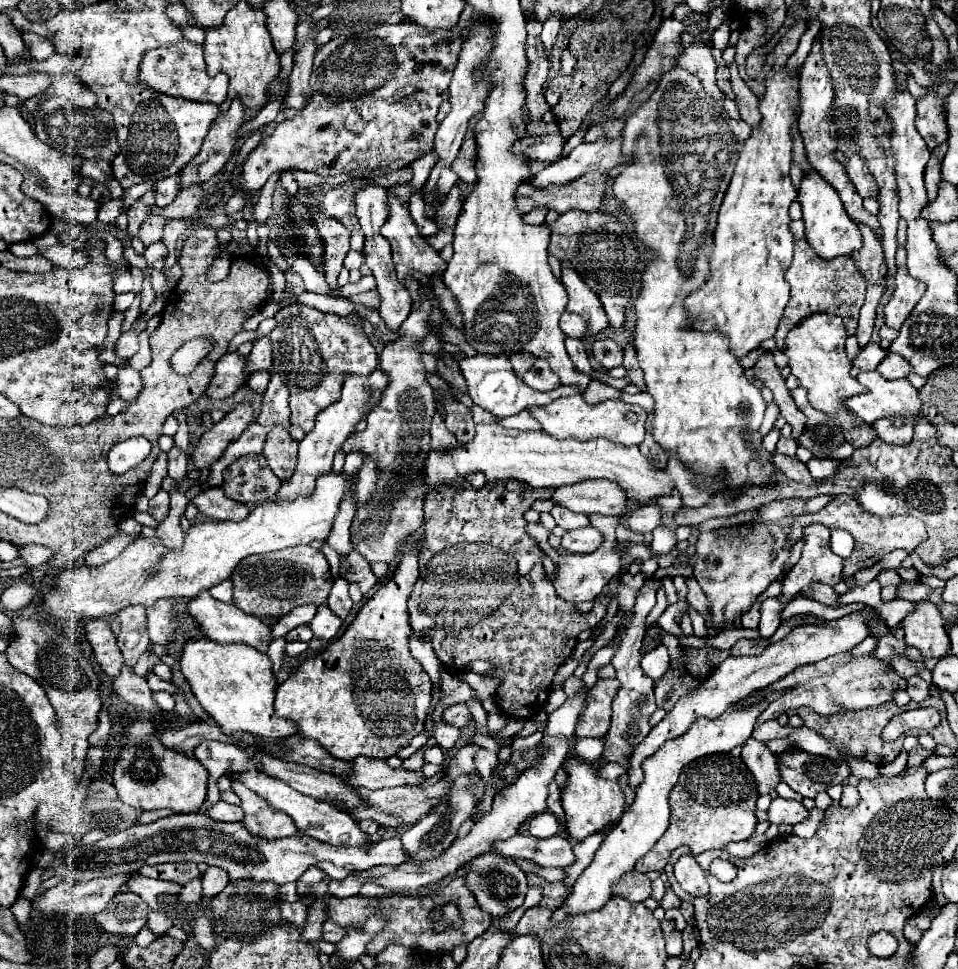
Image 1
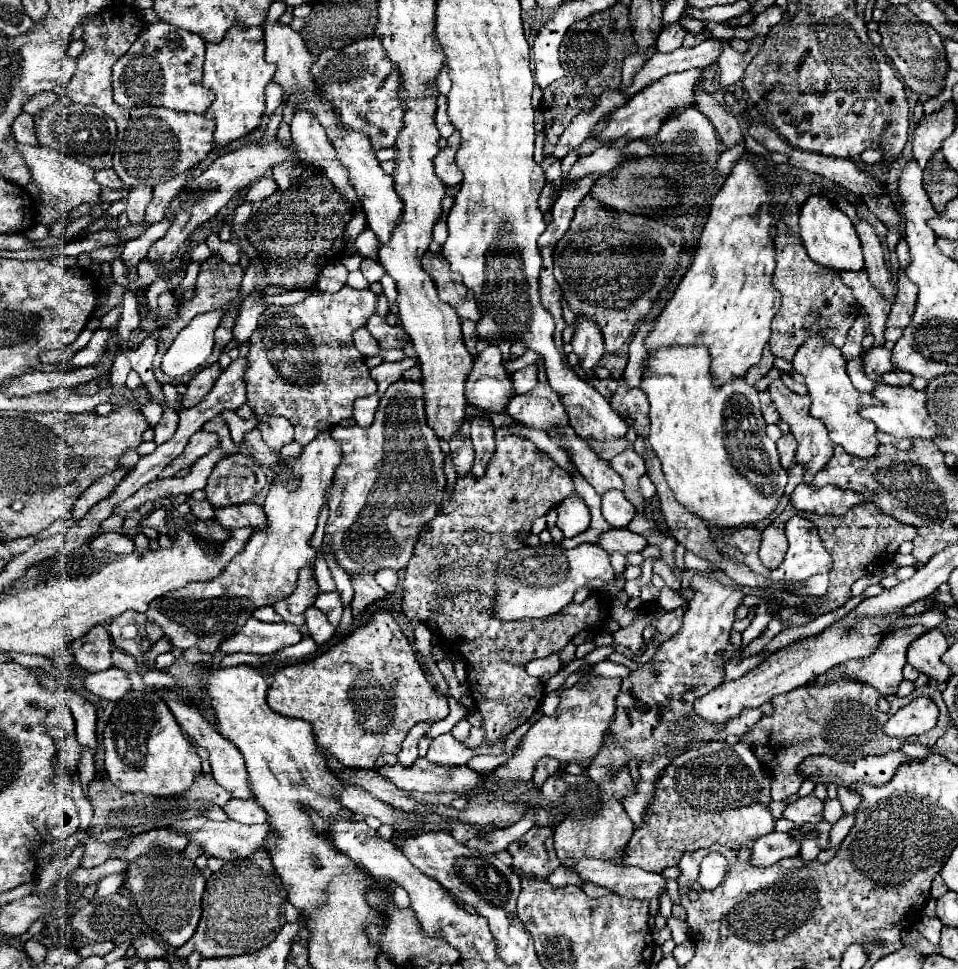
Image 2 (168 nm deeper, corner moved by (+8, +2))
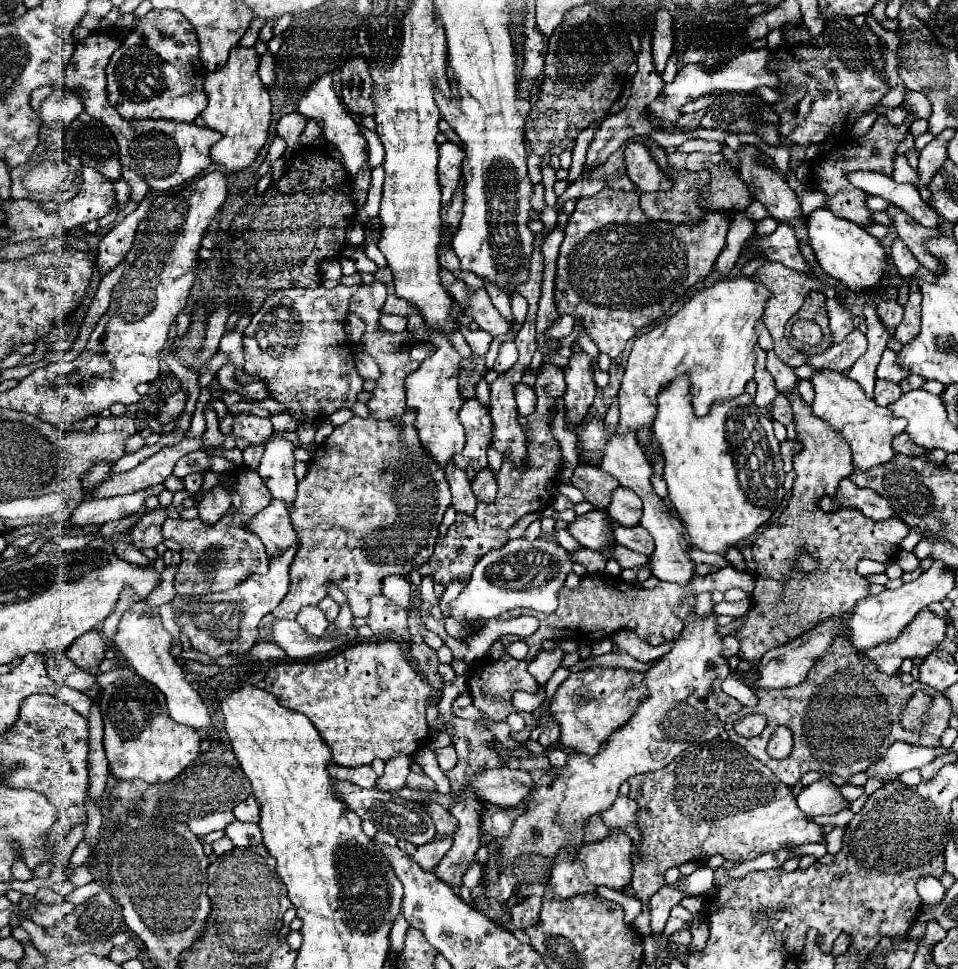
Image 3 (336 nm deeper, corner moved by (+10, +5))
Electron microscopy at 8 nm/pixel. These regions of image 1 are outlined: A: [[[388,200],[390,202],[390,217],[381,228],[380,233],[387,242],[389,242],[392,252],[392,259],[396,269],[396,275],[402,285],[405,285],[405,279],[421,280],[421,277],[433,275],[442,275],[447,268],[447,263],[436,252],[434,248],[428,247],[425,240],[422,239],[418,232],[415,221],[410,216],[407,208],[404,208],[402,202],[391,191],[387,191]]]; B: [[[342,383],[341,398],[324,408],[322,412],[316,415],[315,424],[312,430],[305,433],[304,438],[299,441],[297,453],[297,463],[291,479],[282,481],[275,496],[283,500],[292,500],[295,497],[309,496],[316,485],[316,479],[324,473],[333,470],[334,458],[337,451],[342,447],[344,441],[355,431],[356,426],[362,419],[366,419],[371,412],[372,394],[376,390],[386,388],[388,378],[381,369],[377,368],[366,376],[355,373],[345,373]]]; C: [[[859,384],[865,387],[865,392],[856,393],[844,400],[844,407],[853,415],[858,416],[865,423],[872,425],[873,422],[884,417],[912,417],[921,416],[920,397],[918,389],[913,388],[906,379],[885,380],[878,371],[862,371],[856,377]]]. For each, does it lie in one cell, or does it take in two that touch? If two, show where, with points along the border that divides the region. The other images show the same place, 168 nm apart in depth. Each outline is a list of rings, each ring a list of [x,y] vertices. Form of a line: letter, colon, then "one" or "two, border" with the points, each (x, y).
A: one
B: one
C: one

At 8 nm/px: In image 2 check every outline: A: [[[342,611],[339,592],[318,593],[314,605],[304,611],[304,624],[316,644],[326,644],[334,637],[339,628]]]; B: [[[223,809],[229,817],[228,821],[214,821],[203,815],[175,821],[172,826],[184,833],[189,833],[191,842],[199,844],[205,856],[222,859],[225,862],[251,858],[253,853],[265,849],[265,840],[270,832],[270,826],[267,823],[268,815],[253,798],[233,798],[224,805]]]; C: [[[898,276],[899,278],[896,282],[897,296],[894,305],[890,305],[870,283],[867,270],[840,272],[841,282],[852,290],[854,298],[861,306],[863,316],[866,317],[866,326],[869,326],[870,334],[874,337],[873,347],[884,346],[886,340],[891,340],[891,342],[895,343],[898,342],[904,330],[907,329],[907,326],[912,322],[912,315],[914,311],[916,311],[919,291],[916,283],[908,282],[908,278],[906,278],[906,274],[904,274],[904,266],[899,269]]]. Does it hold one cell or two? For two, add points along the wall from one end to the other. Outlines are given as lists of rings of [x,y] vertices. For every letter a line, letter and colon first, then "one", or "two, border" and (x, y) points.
A: two, border (313, 605), (326, 616), (337, 628)
B: two, border (229, 819), (245, 824), (266, 823)
C: two, border (891, 305), (884, 330), (884, 337), (886, 339)

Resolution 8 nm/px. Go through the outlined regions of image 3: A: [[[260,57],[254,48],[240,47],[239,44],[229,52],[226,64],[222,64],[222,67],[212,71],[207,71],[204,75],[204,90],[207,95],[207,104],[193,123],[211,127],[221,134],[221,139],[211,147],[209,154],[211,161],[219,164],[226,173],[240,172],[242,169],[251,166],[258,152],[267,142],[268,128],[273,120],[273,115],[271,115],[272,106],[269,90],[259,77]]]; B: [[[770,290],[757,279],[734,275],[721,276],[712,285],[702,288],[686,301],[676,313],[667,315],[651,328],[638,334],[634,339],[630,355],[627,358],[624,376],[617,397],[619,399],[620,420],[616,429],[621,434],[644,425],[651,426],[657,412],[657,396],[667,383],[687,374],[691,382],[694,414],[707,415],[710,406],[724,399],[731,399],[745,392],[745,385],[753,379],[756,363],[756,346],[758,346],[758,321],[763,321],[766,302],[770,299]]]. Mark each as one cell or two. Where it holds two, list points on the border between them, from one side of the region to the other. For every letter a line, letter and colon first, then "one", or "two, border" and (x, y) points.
A: one
B: one

